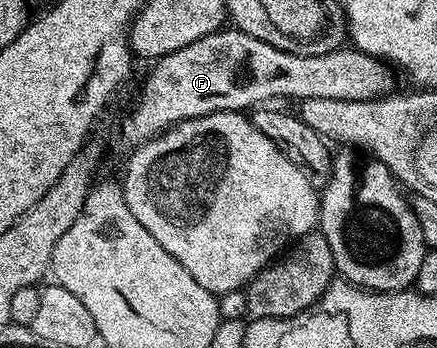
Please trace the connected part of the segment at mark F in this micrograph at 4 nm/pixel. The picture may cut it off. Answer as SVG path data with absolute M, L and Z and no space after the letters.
M223 27L172 55L164 55L153 62L150 74L134 101L134 106L126 113L122 121L122 137L137 147L144 141L159 137L165 129L181 121L212 115L220 111L250 111L263 103L270 103L273 97L291 97L294 103L304 99L348 99L349 101L372 101L387 96L394 85L395 70L387 62L373 57L353 47L333 49L324 55L296 55L292 51L280 51L256 35L248 35L237 27Z

